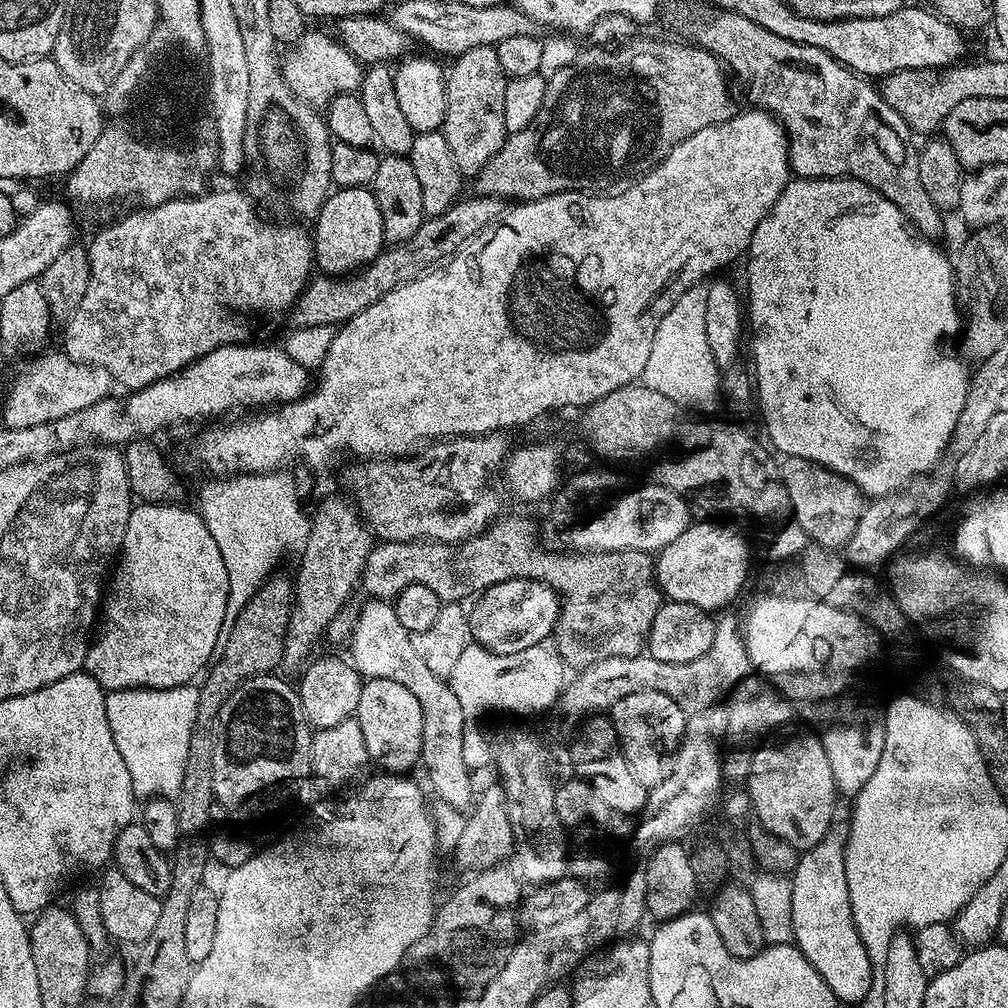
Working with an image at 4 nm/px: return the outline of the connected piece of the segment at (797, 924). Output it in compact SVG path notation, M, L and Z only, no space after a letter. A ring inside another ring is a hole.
M833 819L831 830L824 835L822 842L818 842L818 846L803 849L800 861L790 874L792 939L810 966L822 974L826 986L834 990L841 1005L855 1006L866 998L871 988L873 969L851 914L844 861L849 821L840 819Z

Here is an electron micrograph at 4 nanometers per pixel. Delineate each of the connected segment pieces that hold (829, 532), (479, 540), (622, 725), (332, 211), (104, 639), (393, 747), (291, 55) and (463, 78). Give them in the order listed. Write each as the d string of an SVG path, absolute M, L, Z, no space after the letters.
M793 456L780 464L780 477L786 486L786 494L790 494L792 514L812 543L829 550L843 549L850 542L866 505L866 497L860 488L829 468Z
M512 516L509 520L505 518L497 519L488 525L484 532L471 536L470 539L464 541L463 544L439 544L436 540L411 540L410 542L394 542L393 540L385 540L377 543L370 550L370 558L366 558L366 566L364 567L364 575L362 577L362 588L368 591L367 595L373 600L391 601L400 592L406 590L412 583L420 583L422 586L428 586L430 590L434 590L441 602L464 602L467 596L475 597L477 593L485 588L492 588L496 584L501 584L507 580L537 580L546 586L550 586L556 595L560 598L560 613L556 619L556 631L554 639L556 641L556 649L558 654L564 660L565 665L569 669L579 670L588 668L596 662L603 662L606 658L630 658L631 656L639 656L648 647L648 635L650 634L650 626L654 626L654 614L658 614L662 603L662 593L659 585L656 584L656 565L653 557L646 552L578 552L575 554L565 554L560 550L552 550L556 552L543 552L536 545L536 536L538 540L538 528L535 528L528 520L519 520L518 517Z
M642 690L626 694L626 698L618 701L610 709L610 719L630 766L630 774L634 774L634 778L642 782L642 786L649 789L658 786L658 782L662 782L670 774L676 747L684 737L686 717L678 702L674 702L674 698L666 698L666 694L658 694L658 690Z
M371 187L336 188L320 207L314 227L314 264L324 274L348 274L359 270L386 247L382 234L382 210L378 210L378 202Z
M140 502L133 507L126 522L124 544L118 553L120 565L117 568L115 565L102 600L100 633L98 628L89 643L83 667L83 671L91 674L108 692L127 688L173 688L193 683L217 655L226 628L226 562L222 562L222 553L210 530L206 530L206 522L199 511L192 509L191 512L180 506L176 502Z
M390 678L365 679L362 695L358 698L358 710L354 719L362 726L362 738L366 741L369 761L377 764L377 769L388 774L408 774L412 767L420 764L422 750L422 706L418 706L418 698L406 690L399 682L390 682Z
M305 31L304 36L287 49L282 56L282 71L288 89L299 100L311 104L320 110L327 106L340 92L356 92L359 89L365 69L356 55L349 48L341 44L335 35L327 36L324 32Z
M474 46L461 56L451 61L452 69L446 72L446 118L443 133L450 151L454 154L454 166L472 166L474 158L482 158L482 154L493 154L488 148L488 138L505 139L510 135L506 130L506 118L502 101L506 98L506 86L509 77L504 75L502 66L498 63L498 54L493 46Z

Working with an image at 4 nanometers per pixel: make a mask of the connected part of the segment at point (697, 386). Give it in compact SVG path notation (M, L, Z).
M704 286L691 288L678 298L678 302L674 302L674 306L670 306L670 314L658 322L654 346L650 349L642 377L642 383L650 390L658 390L658 394L666 394L666 398L675 404L692 410L712 408L716 399L719 401L722 396L722 369L714 362L714 354L710 354L710 342L706 342L707 293Z

